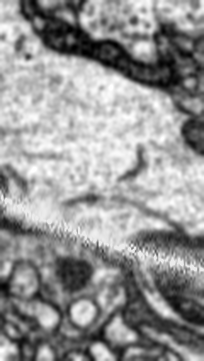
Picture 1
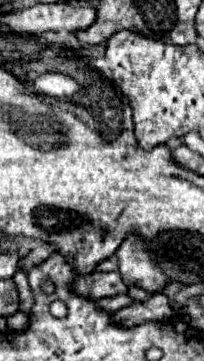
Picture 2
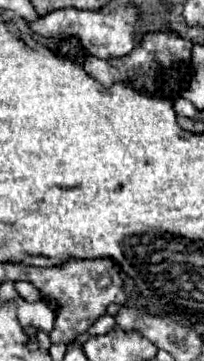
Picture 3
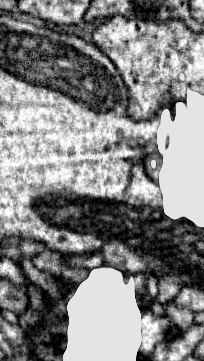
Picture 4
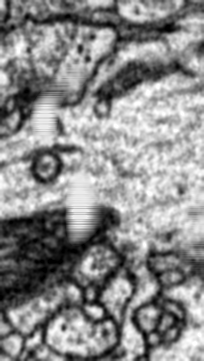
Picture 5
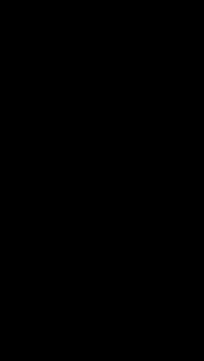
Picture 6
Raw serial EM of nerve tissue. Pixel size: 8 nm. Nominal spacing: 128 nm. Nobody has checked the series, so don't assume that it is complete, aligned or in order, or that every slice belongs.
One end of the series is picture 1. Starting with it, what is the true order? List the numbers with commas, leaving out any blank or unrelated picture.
1, 3, 5, 4, 2

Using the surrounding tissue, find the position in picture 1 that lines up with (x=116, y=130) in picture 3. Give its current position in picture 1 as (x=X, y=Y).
(x=113, y=116)

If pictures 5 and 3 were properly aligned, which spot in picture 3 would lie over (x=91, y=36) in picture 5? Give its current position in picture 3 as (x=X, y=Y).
(x=105, y=47)

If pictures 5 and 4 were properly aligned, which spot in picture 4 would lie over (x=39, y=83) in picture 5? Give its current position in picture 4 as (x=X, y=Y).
(x=164, y=83)

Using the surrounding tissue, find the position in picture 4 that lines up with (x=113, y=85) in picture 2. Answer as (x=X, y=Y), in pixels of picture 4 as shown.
(x=107, y=70)

